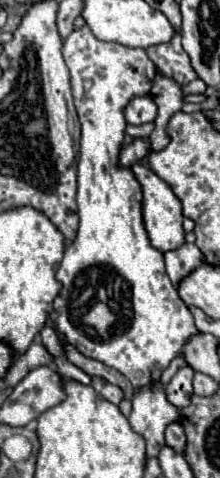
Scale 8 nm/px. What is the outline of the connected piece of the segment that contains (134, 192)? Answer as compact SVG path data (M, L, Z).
M84 24L82 28L76 28L72 30L72 34L64 40L64 48L62 48L62 54L64 54L64 60L66 60L66 66L70 70L70 78L72 78L72 94L74 94L74 106L76 106L76 112L78 112L78 118L80 118L80 160L78 160L78 216L80 216L80 228L78 228L78 236L76 240L66 248L64 252L64 258L58 266L58 272L56 272L56 278L60 280L60 284L64 286L60 290L60 294L56 296L54 300L54 310L50 312L50 320L56 324L60 336L70 342L74 348L78 348L86 358L92 358L92 360L98 360L98 362L104 362L106 366L110 368L116 368L120 374L124 374L132 384L138 384L138 388L144 388L144 384L150 384L154 380L160 378L160 374L170 366L170 362L182 354L182 344L188 340L188 336L196 334L198 328L194 326L194 318L190 314L190 310L186 308L186 304L182 302L182 298L178 296L178 290L172 286L172 282L168 280L168 274L166 274L166 266L164 266L164 254L158 252L156 248L150 246L150 240L148 240L148 232L144 228L144 220L142 220L142 186L140 182L136 180L132 168L124 168L120 166L120 150L122 150L122 142L124 142L124 136L126 136L126 118L124 118L124 108L130 104L132 98L136 96L150 96L150 90L152 90L152 84L154 84L154 78L158 74L158 68L156 64L152 64L152 60L148 58L146 50L132 50L132 48L126 48L122 44L114 44L114 42L102 42L98 40L92 30Z

